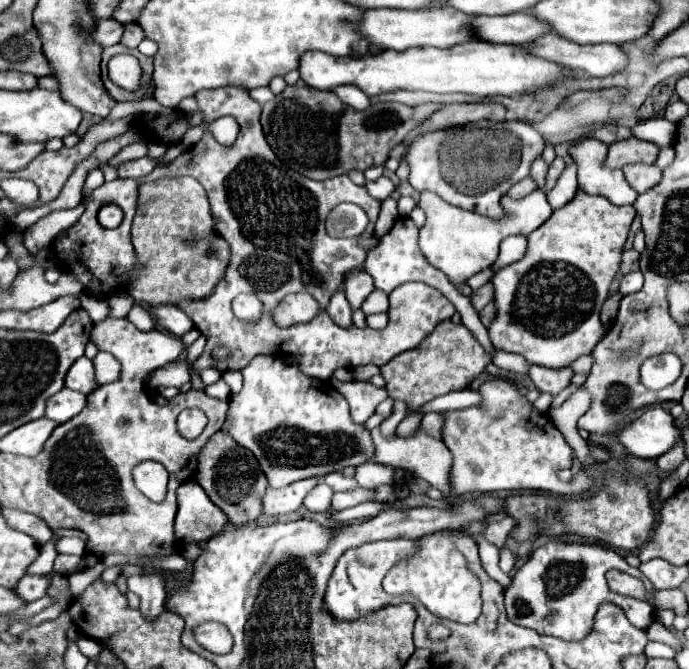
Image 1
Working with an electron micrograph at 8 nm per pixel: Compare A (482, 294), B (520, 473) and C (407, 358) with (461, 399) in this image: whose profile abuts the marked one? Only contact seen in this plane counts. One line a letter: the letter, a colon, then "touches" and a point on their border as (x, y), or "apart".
A: apart
B: touches (467, 407)
C: touches (439, 396)

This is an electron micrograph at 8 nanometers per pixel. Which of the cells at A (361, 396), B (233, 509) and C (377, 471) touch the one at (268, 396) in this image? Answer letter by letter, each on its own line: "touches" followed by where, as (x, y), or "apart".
A: touches (346, 402)
B: touches (250, 454)
C: touches (362, 463)

